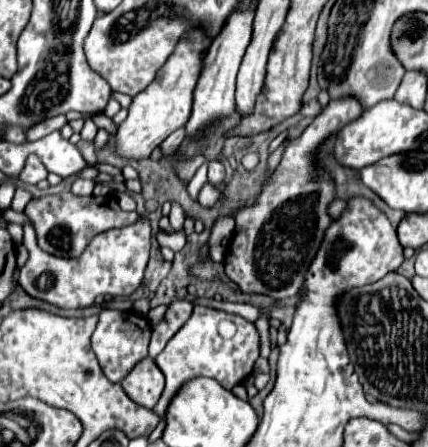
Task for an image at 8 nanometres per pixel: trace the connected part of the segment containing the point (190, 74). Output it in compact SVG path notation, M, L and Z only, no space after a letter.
M193 32L165 62L165 66L159 70L159 76L143 90L139 92L131 106L129 116L123 124L119 124L115 132L115 154L127 162L131 160L143 160L149 158L149 154L177 128L181 128L187 122L187 116L191 114L191 96L199 78L199 68L203 66L203 52L207 50L209 40L205 40L199 32Z

